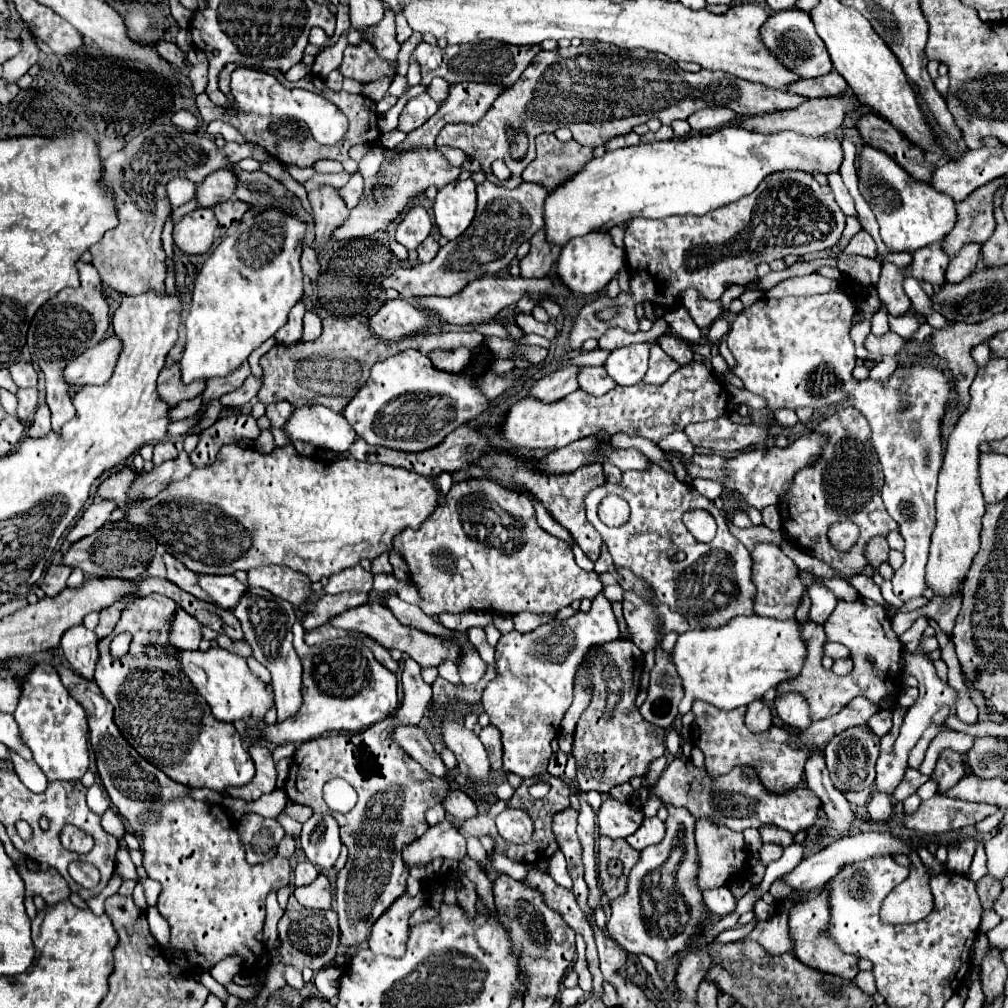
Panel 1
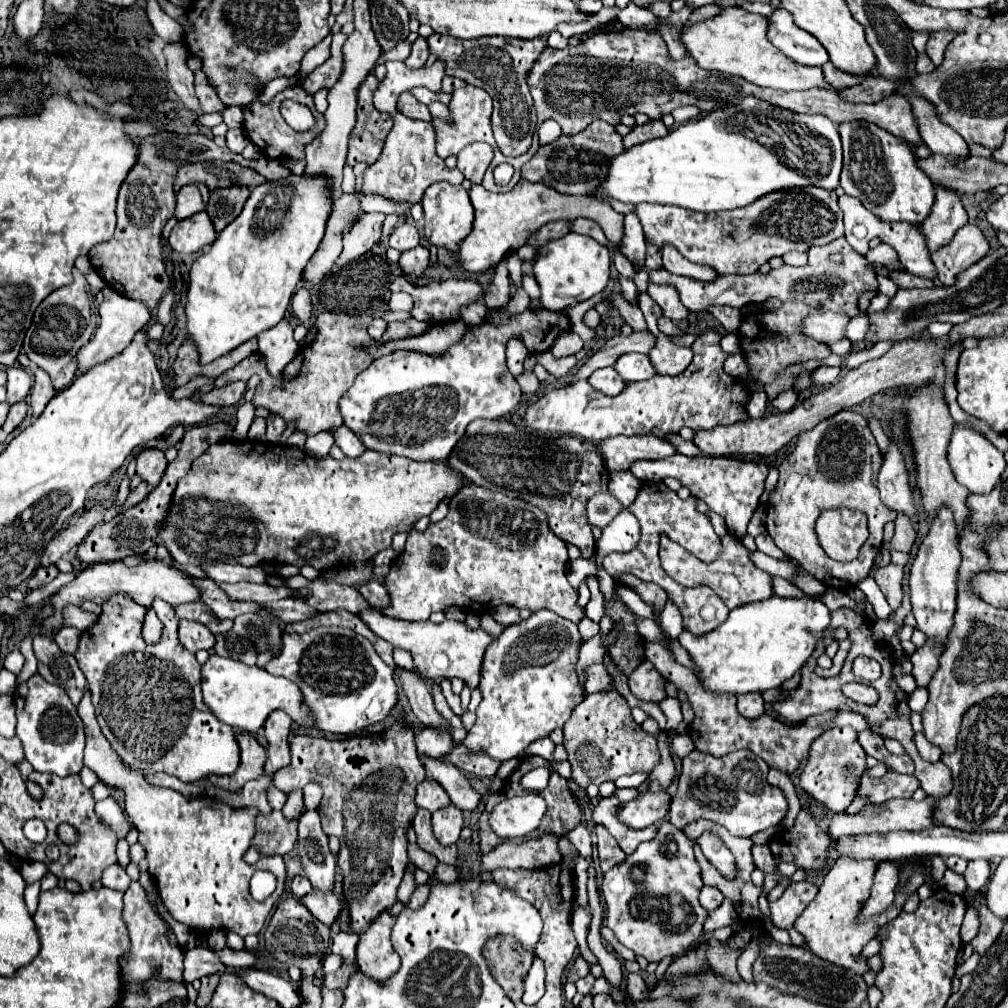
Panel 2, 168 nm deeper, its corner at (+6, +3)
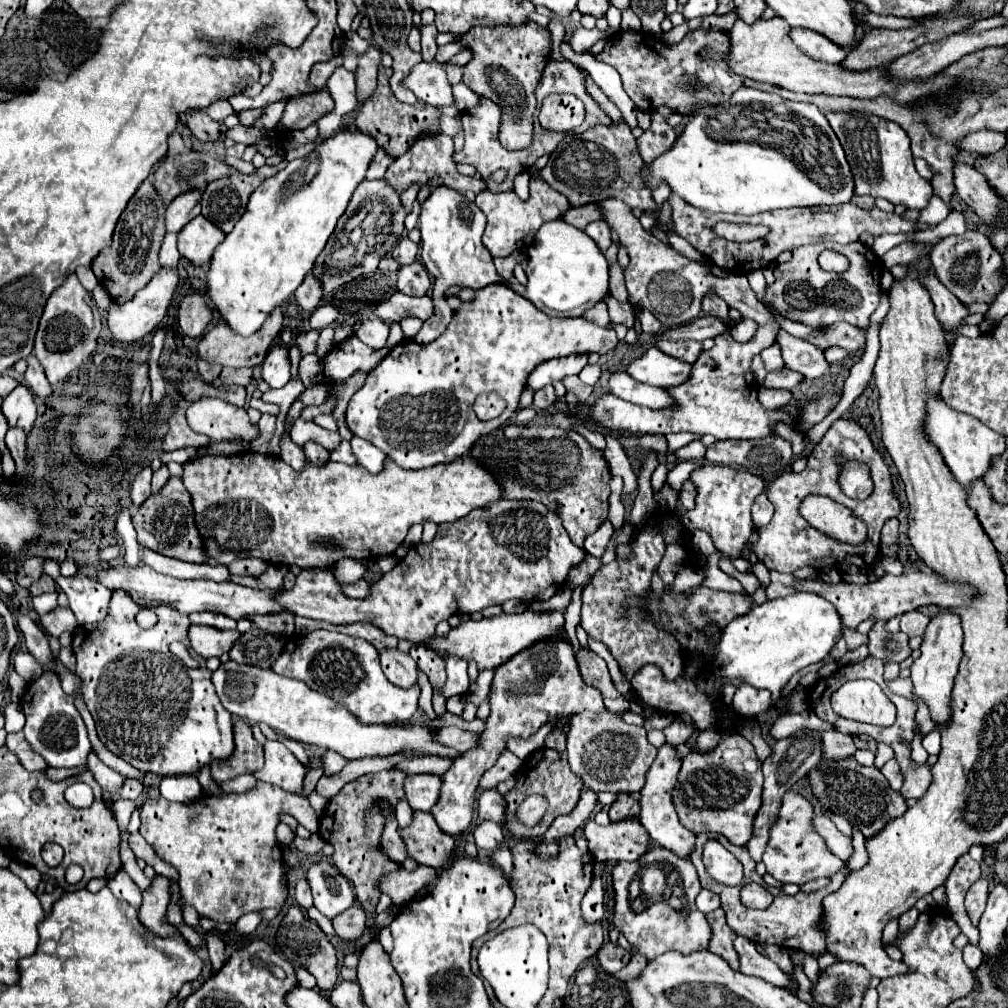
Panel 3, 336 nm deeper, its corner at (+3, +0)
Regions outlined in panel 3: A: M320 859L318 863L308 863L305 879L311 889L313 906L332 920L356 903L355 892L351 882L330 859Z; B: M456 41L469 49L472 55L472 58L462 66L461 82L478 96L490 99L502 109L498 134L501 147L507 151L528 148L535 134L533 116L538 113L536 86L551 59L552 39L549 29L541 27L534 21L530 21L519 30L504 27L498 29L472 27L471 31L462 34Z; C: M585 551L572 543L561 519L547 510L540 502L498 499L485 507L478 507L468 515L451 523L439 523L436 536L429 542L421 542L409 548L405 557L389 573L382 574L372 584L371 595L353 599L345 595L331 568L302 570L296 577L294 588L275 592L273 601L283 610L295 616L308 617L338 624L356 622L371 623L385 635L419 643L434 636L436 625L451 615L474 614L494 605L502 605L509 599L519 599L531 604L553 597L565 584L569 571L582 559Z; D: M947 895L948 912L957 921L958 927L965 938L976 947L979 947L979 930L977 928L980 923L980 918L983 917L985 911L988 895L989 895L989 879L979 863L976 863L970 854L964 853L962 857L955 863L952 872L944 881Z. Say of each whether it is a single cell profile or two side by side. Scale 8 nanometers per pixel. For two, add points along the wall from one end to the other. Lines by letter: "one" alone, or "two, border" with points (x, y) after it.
A: one
B: one
C: one
D: two, border (984, 873), (969, 887), (964, 898), (965, 910), (971, 922), (976, 926)

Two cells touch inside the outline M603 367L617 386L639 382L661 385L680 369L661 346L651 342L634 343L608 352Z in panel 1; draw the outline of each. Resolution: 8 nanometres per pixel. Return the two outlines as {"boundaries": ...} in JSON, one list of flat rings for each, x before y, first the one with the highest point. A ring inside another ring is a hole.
{"boundaries":[[[651,342,626,345,608,352,603,367,617,386,630,386,642,382,648,368]],[[651,343,648,368,643,376,642,383,646,385,661,385,670,378,671,374,680,369,680,365,667,355,661,346]]]}

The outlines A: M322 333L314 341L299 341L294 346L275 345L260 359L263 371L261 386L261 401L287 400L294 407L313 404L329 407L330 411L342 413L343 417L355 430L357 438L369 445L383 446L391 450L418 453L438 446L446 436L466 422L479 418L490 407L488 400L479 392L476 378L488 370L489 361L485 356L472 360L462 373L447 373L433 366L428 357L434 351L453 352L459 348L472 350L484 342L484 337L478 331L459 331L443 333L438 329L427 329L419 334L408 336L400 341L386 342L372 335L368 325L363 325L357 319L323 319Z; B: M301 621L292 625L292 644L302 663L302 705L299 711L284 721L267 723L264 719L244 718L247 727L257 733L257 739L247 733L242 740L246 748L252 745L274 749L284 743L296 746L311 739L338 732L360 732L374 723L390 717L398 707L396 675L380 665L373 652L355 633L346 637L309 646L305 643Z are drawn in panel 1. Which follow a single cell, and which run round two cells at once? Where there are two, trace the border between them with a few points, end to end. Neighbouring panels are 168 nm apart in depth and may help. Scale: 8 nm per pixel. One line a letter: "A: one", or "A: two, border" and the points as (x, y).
A: two, border (427, 355), (419, 350), (406, 349), (379, 360), (342, 412)
B: one

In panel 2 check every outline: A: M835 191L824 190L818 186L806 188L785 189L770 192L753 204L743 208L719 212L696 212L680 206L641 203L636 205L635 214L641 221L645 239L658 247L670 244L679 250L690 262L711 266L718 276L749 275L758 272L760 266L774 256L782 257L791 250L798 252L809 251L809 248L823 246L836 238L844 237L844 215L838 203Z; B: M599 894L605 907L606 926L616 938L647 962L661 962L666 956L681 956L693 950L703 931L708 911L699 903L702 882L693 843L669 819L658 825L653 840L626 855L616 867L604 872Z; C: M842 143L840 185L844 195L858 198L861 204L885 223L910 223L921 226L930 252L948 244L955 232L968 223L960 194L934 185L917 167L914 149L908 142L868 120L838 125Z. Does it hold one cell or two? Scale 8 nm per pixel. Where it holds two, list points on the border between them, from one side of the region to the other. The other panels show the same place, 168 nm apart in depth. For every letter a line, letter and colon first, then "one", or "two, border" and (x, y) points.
A: one
B: one
C: two, border (935, 185), (934, 201), (921, 225)

